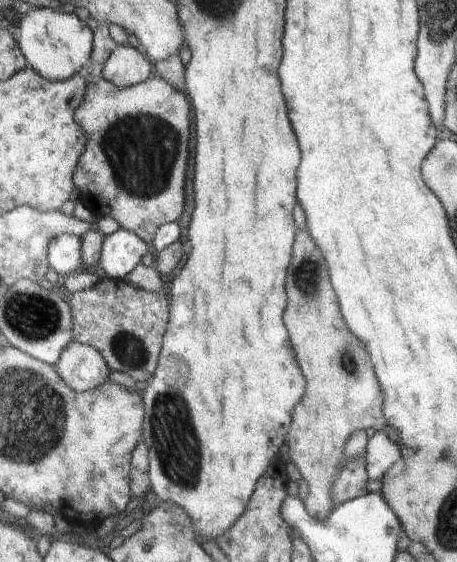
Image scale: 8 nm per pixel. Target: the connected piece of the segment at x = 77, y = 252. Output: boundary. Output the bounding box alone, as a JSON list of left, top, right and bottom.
[48,234,84,278]

